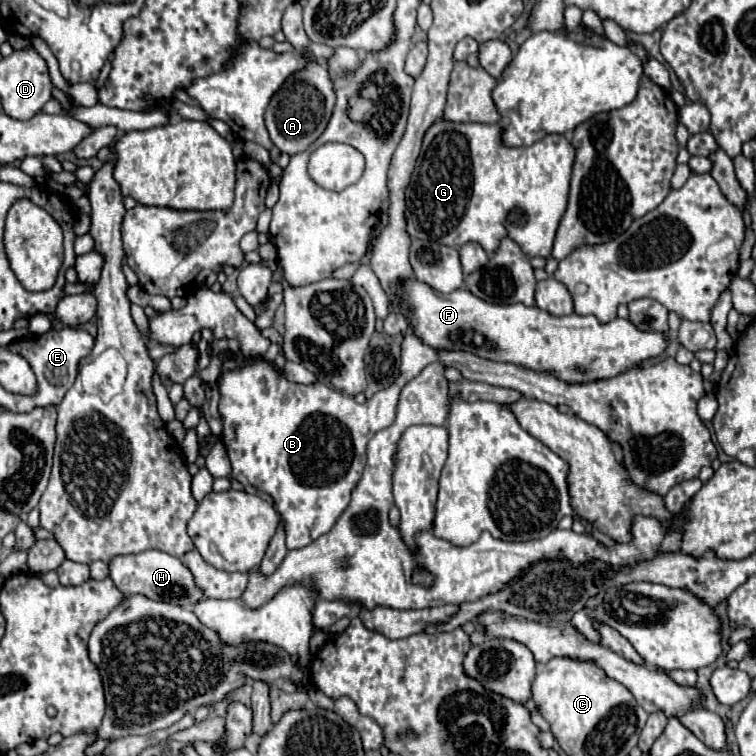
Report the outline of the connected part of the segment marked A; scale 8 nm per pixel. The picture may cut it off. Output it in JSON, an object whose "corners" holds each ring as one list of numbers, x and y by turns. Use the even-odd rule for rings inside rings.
{"corners":[[311,59,301,71,295,73,297,81,285,81,281,89,271,97,265,109,265,125,273,145,287,155,297,155,305,151,327,127,333,107,335,107,335,89,329,75,329,69]]}

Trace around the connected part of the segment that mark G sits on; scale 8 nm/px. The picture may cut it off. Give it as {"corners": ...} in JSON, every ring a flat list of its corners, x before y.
{"corners":[[439,119,427,129,411,181,405,189,405,221,409,237,451,247,473,241,487,253,493,253,503,237,511,237,527,257,551,255,555,231,567,207,575,149,563,135,547,135,531,147,505,147,501,143,501,131,501,125,453,123,447,119]]}

